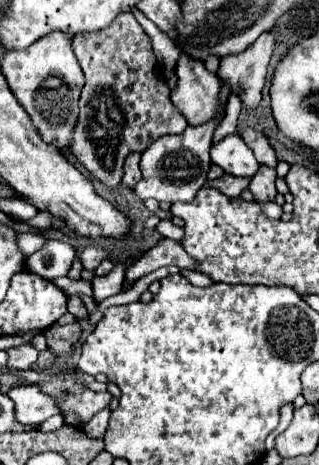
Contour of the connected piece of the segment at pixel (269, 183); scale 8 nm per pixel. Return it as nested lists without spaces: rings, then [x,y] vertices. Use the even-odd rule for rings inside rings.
[[[264,164],[258,168],[258,172],[254,174],[254,178],[250,180],[250,190],[254,194],[256,202],[268,202],[274,200],[276,196],[276,170],[274,168],[266,168]]]

